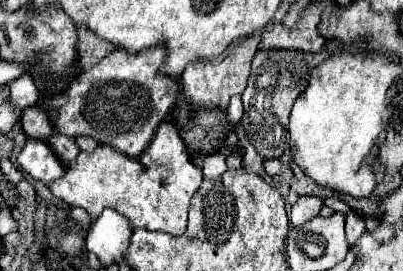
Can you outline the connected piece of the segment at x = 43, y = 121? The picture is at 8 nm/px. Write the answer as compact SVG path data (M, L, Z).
M31 106L23 112L23 118L21 118L21 124L23 124L23 130L29 138L39 138L39 140L47 140L51 134L53 134L53 126L49 122L49 116L43 108L39 106Z

